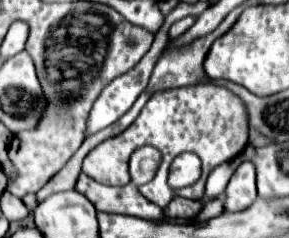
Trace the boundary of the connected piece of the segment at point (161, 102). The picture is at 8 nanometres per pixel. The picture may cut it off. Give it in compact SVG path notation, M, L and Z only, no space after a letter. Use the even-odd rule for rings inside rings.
M196 84L195 86L165 90L151 96L151 100L137 116L135 124L131 124L119 136L101 142L89 152L83 160L82 171L105 186L127 186L131 182L128 164L131 154L141 146L153 146L161 152L163 158L161 158L155 178L149 184L143 184L139 188L139 192L153 204L167 208L167 204L175 196L199 200L203 196L203 188L205 188L205 180L207 180L209 172L215 166L239 156L243 152L243 148L248 145L248 136L248 116L245 114L245 106L227 88L219 88L219 86L211 86L211 84ZM183 152L193 152L201 158L201 162L203 162L201 178L187 188L173 190L167 184L169 166Z

